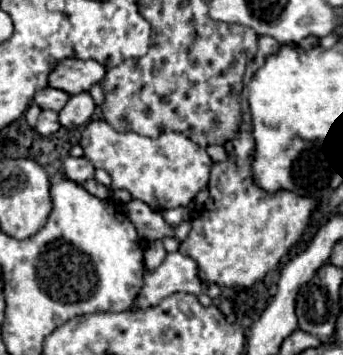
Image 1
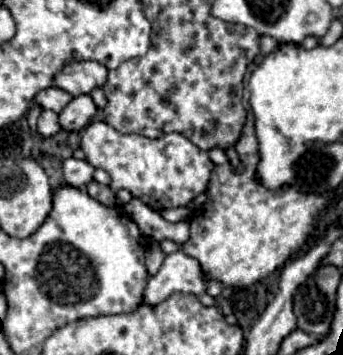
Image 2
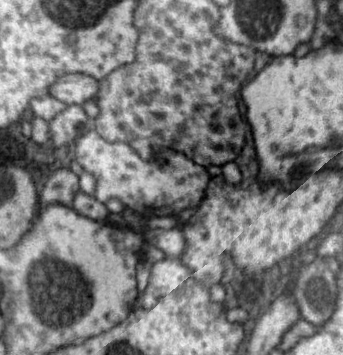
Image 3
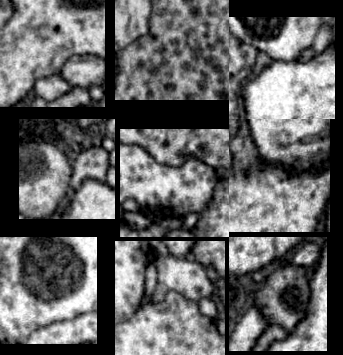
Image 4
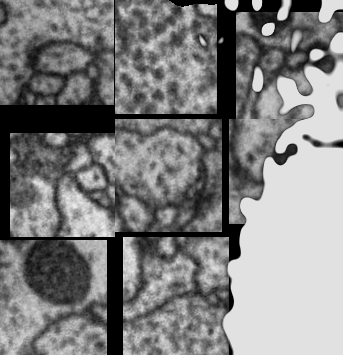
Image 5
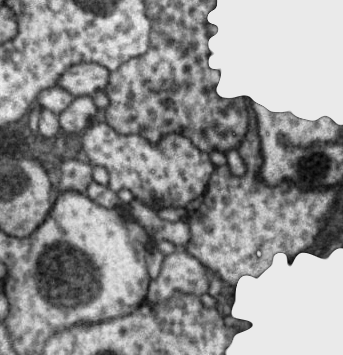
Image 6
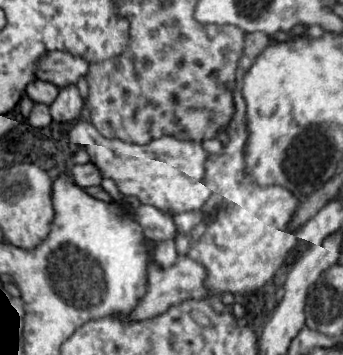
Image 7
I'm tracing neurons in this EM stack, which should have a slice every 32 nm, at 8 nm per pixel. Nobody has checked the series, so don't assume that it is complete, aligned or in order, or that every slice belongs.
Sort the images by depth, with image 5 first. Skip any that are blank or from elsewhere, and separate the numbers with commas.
5, 7, 1, 2, 6, 3, 4

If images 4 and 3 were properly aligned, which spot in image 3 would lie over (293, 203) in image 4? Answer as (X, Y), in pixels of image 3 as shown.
(315, 193)

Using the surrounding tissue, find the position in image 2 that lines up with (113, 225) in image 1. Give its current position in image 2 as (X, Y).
(113, 225)

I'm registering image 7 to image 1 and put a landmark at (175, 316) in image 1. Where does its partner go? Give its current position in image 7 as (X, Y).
(187, 324)

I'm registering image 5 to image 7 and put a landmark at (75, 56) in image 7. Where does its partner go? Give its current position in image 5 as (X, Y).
(86, 47)

